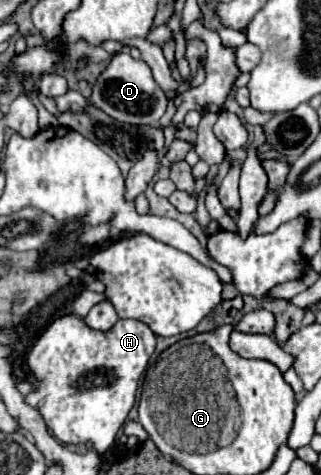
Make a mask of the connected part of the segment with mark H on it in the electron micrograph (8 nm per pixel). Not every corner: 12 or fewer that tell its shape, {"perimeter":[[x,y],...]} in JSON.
{"perimeter":[[62,315],[26,403],[64,445],[114,445],[156,335]]}

